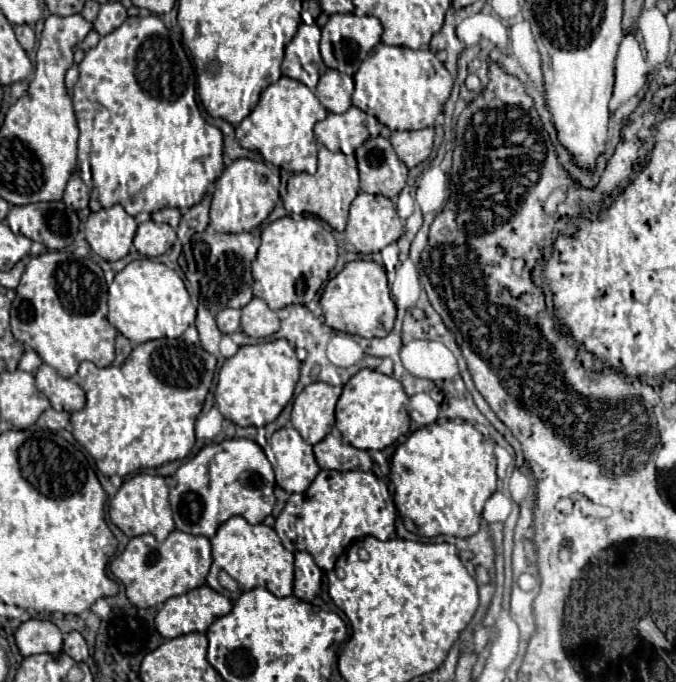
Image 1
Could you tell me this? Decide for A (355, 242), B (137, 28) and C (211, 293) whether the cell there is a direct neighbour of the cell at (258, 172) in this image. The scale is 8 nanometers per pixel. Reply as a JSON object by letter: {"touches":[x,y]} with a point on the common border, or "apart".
{"A":"apart","B":{"touches":[217,177]},"C":{"touches":[230,232]}}

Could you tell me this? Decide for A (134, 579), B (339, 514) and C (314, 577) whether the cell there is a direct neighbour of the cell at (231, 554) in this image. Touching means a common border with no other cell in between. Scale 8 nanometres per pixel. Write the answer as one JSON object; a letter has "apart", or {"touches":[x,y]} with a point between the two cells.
{"A":{"touches":[211,560]},"B":{"touches":[281,541]},"C":{"touches":[293,572]}}

